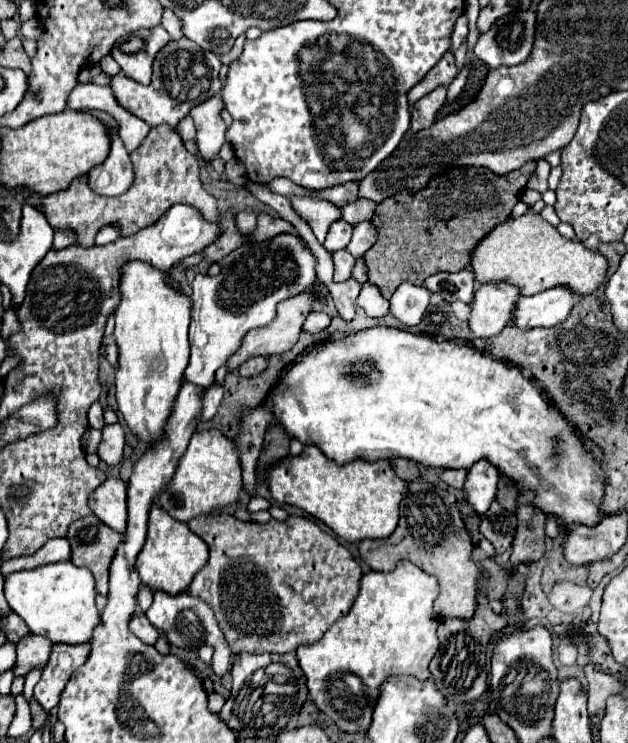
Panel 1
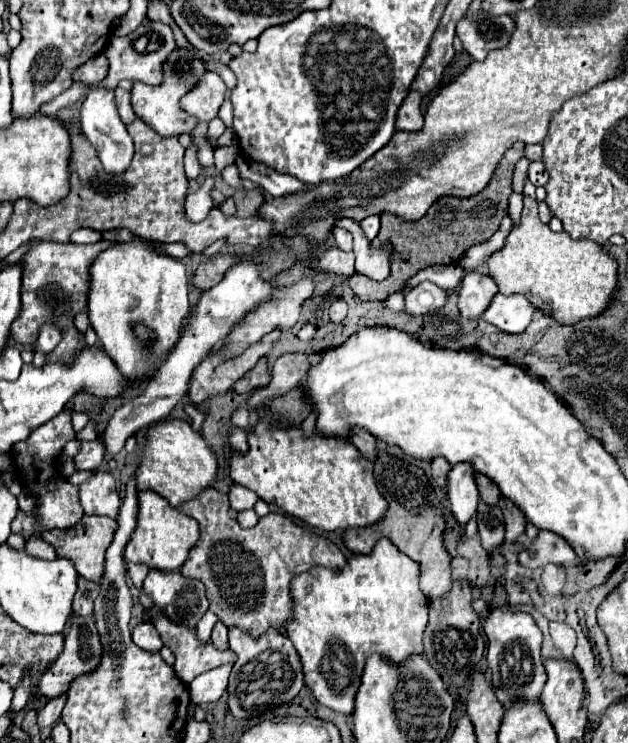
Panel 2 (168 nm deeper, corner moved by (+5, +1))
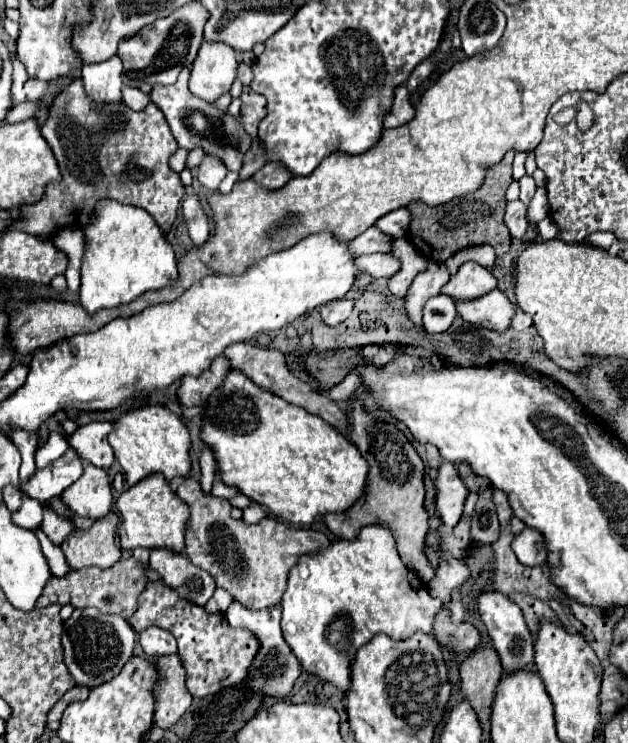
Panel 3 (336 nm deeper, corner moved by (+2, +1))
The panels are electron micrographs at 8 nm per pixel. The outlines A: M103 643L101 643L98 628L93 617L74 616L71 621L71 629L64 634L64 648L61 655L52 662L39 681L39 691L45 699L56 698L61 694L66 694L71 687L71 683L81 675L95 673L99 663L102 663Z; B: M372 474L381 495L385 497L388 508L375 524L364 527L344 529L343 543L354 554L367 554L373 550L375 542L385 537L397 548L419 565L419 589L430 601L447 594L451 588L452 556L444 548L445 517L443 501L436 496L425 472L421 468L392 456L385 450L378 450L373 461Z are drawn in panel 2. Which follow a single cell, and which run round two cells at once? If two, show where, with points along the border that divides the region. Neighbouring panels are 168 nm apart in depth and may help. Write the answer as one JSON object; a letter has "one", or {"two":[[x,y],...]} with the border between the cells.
{"A":"one","B":"one"}

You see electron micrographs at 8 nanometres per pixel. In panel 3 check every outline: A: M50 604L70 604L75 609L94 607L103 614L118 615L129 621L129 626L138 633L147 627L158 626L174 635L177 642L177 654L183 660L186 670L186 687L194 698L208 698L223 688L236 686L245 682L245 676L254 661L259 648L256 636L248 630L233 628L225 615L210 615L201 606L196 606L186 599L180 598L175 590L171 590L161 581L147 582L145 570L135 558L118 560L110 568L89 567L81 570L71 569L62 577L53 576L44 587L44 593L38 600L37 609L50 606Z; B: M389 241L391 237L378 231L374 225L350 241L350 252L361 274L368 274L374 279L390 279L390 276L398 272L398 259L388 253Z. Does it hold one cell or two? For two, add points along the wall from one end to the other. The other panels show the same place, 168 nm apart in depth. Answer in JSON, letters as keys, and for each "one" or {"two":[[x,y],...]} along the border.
{"A":{"two":[[147,582],[137,598],[135,609],[129,621]]},"B":{"two":[[387,252],[377,251],[355,257]]}}

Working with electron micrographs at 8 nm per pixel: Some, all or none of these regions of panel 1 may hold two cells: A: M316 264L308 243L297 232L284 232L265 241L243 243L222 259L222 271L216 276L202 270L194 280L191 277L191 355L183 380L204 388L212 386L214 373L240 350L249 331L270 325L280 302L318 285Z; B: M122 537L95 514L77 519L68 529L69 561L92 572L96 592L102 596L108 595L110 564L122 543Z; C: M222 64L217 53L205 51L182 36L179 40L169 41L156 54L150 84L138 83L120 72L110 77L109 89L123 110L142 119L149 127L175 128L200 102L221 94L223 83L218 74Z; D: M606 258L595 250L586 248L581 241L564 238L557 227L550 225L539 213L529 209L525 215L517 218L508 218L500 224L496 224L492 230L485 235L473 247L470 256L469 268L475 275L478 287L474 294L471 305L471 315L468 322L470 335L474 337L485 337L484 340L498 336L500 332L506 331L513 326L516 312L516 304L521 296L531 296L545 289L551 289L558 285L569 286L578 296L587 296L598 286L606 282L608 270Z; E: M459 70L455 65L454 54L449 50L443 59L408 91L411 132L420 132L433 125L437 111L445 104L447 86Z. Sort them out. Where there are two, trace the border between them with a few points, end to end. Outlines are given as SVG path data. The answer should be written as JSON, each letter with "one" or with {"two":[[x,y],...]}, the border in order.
{"A":"one","B":"one","C":"one","D":{"two":[[478,286],[501,281],[516,285],[520,289],[521,295]]},"E":{"two":[[446,86],[439,84],[410,107]]}}

